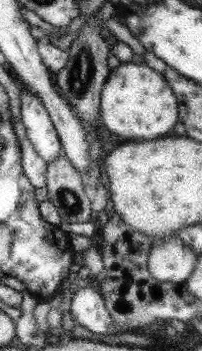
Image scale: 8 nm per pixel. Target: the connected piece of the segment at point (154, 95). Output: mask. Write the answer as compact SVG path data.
M122 63L118 67L111 69L109 77L102 87L98 119L99 127L103 125L109 133L113 133L113 135L117 135L121 139L131 139L131 141L137 142L159 139L168 136L178 122L177 98L169 84L162 78L162 75L153 71L151 67L147 67L147 64Z

